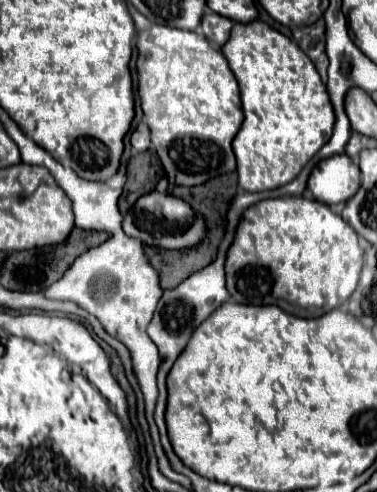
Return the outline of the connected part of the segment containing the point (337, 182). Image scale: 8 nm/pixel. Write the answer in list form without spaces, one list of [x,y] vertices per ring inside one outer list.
[[[346,154],[322,160],[310,174],[308,190],[324,204],[348,202],[360,188],[360,168]]]

